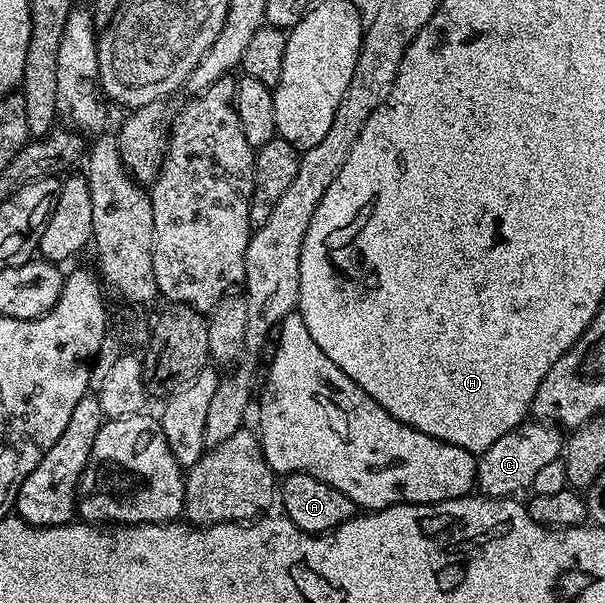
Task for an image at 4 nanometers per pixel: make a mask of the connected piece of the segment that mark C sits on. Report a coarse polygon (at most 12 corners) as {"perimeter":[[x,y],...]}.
{"perimeter":[[530,419],[491,442],[476,487],[509,498],[562,459],[562,429]]}

